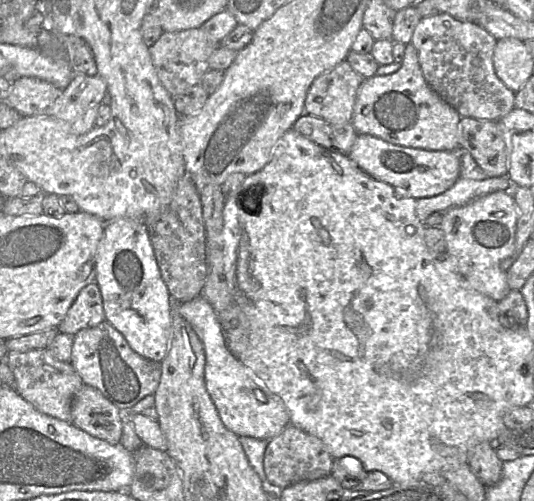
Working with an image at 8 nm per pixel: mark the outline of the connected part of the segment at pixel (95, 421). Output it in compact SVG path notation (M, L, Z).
M83 385L71 405L71 423L86 433L120 445L123 412L99 390Z

